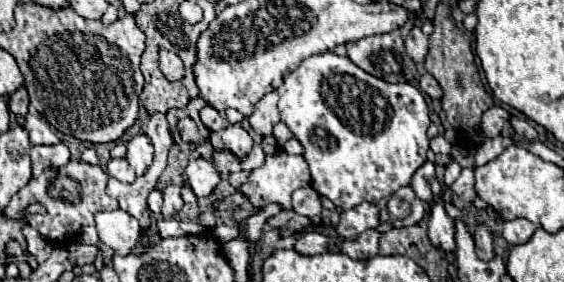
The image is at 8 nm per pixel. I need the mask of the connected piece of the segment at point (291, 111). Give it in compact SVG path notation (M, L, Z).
M325 52L325 54L317 54L311 56L307 60L301 62L301 66L297 70L293 70L285 82L277 88L279 92L279 112L281 112L281 122L287 124L287 128L293 132L293 136L301 142L303 146L303 158L309 164L311 170L311 186L325 198L329 198L335 206L343 208L343 210L351 210L355 206L359 206L361 202L371 202L371 204L379 204L379 200L393 196L393 192L397 192L401 186L409 186L413 172L425 164L427 160L427 150L429 150L429 138L427 138L427 128L431 124L429 120L429 108L427 102L423 98L423 94L411 86L409 82L399 82L399 84L389 84L381 78L375 78L371 74L367 74L365 70L361 70L357 64L353 64L347 56L337 56L333 52Z

